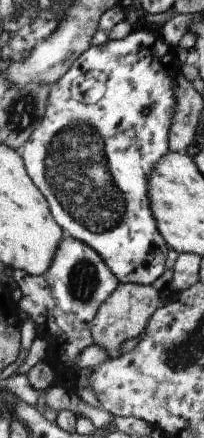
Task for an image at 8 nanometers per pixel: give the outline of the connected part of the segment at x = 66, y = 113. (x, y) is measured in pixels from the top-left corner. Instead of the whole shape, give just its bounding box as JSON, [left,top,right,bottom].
[19,27,183,286]

